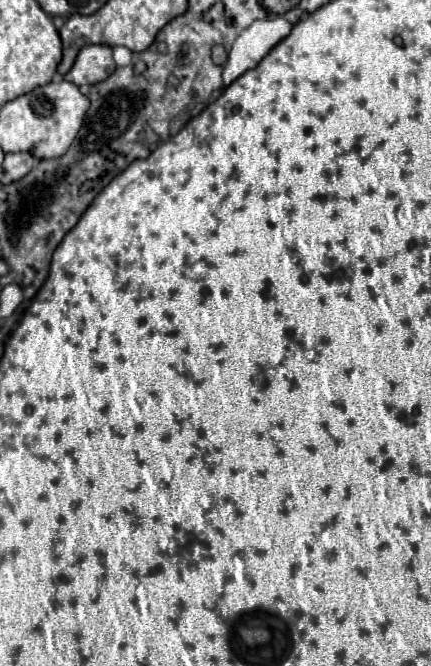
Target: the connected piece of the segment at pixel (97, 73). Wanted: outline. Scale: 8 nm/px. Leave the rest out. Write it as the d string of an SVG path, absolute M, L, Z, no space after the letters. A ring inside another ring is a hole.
M85 45L65 79L75 85L93 85L105 81L115 71L115 61L111 55L113 49L109 45Z

